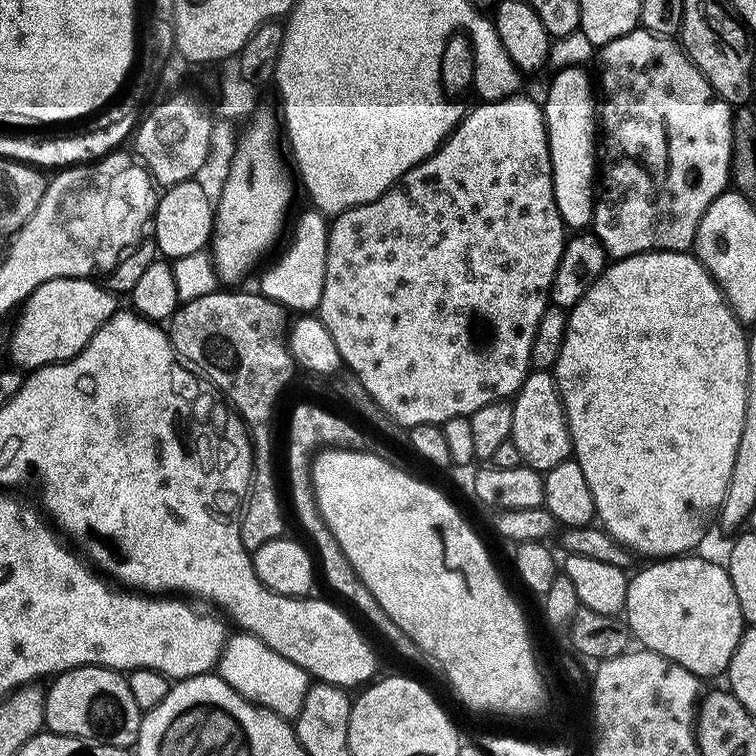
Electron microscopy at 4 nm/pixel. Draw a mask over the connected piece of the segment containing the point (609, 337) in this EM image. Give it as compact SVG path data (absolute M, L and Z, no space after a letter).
M647 252L634 258L615 261L615 263L604 271L602 278L590 290L590 294L586 294L586 298L582 298L582 302L578 302L578 306L571 309L569 316L572 317L569 318L568 329L564 332L564 345L560 348L560 357L556 360L554 375L560 387L562 398L564 399L564 409L568 415L574 459L576 463L582 466L582 474L586 474L586 482L590 482L590 494L594 494L594 506L596 507L599 523L602 525L603 530L608 532L617 543L627 548L629 552L635 554L637 557L683 557L685 554L693 551L691 548L696 548L703 542L704 535L708 532L708 527L714 524L714 521L717 519L720 507L723 506L726 494L730 490L730 478L734 474L734 462L738 458L738 446L742 442L742 430L746 422L746 406L748 405L748 336L746 335L745 325L741 324L732 313L732 307L725 300L724 293L716 285L710 273L704 269L703 264L696 259L695 255L687 252Z

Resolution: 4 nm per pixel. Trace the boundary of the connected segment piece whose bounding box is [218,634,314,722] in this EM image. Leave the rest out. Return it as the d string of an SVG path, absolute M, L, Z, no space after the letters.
M236 634L229 639L218 665L218 674L238 694L242 694L242 698L278 714L289 722L300 719L306 694L314 683L308 672L302 670L302 666L294 666L290 658L282 658L278 650L270 650L266 642L247 634Z

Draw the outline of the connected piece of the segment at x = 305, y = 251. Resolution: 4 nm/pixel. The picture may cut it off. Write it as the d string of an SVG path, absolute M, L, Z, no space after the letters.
M307 210L298 220L290 246L262 278L261 295L296 314L315 313L325 293L326 262L329 258L329 223L323 213Z

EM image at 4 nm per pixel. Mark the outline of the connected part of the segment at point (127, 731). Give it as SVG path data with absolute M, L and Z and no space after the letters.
M75 668L69 672L61 672L51 684L52 689L49 687L44 697L44 726L51 735L91 740L98 744L129 750L139 745L145 713L140 711L138 702L134 702L134 693L130 691L125 673L118 672L115 668Z

